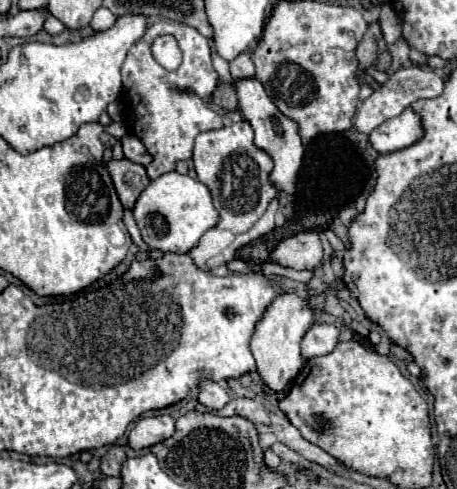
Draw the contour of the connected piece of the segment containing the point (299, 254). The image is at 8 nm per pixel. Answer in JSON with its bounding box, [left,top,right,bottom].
[271,232,323,270]

